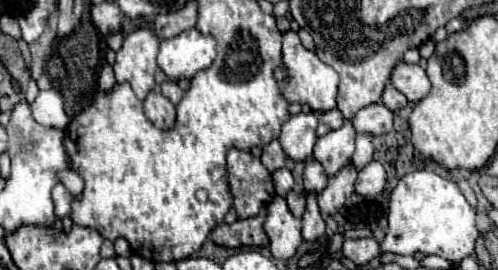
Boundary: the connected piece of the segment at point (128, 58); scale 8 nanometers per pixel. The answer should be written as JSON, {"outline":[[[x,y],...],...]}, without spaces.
{"outline":[[[138,29],[124,39],[122,49],[116,53],[116,81],[130,83],[140,101],[144,101],[146,93],[150,93],[150,89],[154,87],[158,45],[160,39],[156,37],[156,33]]]}

